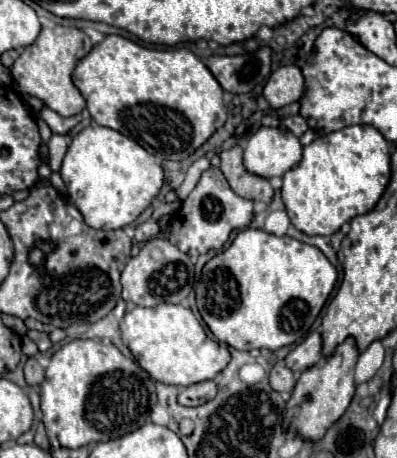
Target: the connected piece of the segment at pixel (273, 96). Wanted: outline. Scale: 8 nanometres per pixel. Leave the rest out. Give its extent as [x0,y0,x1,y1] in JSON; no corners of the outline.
[264,64,304,108]

